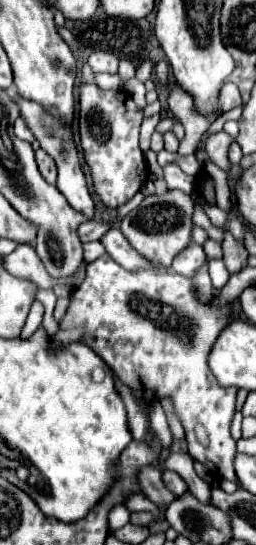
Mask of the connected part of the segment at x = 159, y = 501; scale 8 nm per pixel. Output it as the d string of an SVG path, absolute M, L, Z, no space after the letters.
M145 466L141 472L139 472L139 482L141 482L141 492L145 492L145 496L155 502L157 506L169 506L173 500L177 500L175 494L171 494L163 480L161 480L161 472L159 468L153 468L153 466Z

